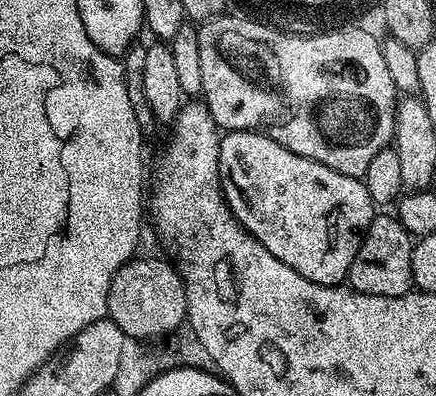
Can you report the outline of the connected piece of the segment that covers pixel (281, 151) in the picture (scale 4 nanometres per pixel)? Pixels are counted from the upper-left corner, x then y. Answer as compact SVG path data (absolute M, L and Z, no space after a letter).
M233 129L225 132L220 139L218 163L220 164L220 186L230 211L235 215L237 221L240 222L240 226L250 235L254 235L254 239L258 239L258 243L262 243L262 247L266 247L266 251L270 251L270 255L274 255L274 259L282 259L282 263L286 263L286 267L294 267L294 271L298 271L298 275L302 275L314 283L338 285L347 278L350 271L350 263L354 263L354 255L358 255L358 247L370 227L372 218L377 216L378 213L377 206L373 205L370 199L370 191L366 191L361 178L342 175L338 171L318 163L313 157L298 155L294 151L282 147L282 143L270 139L265 133L255 129Z

